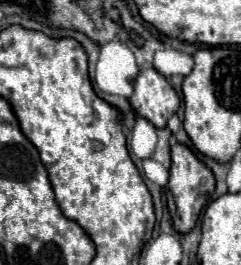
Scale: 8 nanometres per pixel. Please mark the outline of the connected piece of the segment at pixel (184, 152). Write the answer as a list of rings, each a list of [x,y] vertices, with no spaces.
[[[182,143],[172,145],[168,187],[174,195],[178,215],[188,227],[196,225],[202,207],[214,191],[214,183],[214,173],[192,153],[190,147]]]

